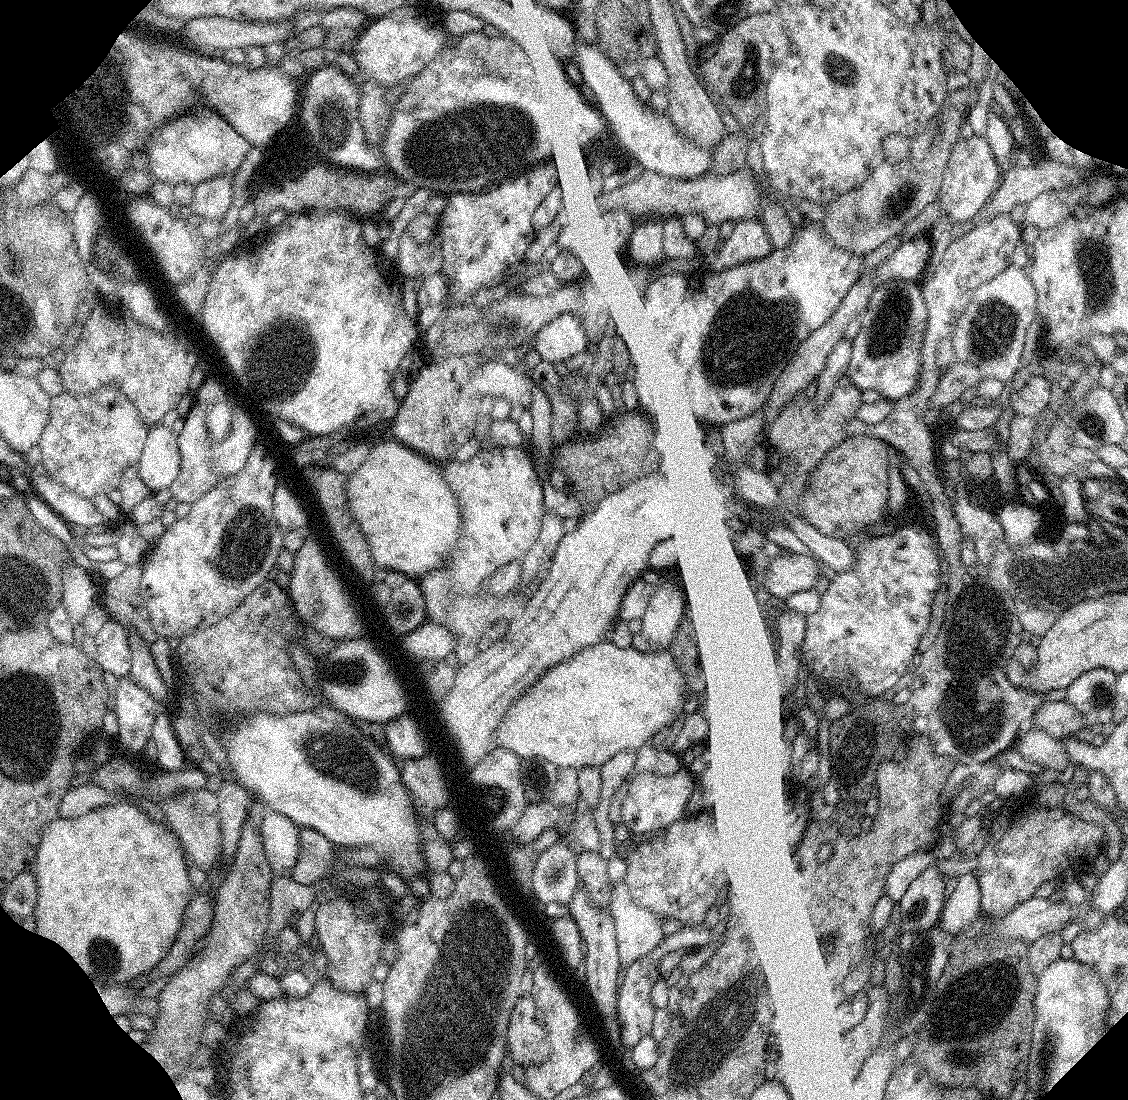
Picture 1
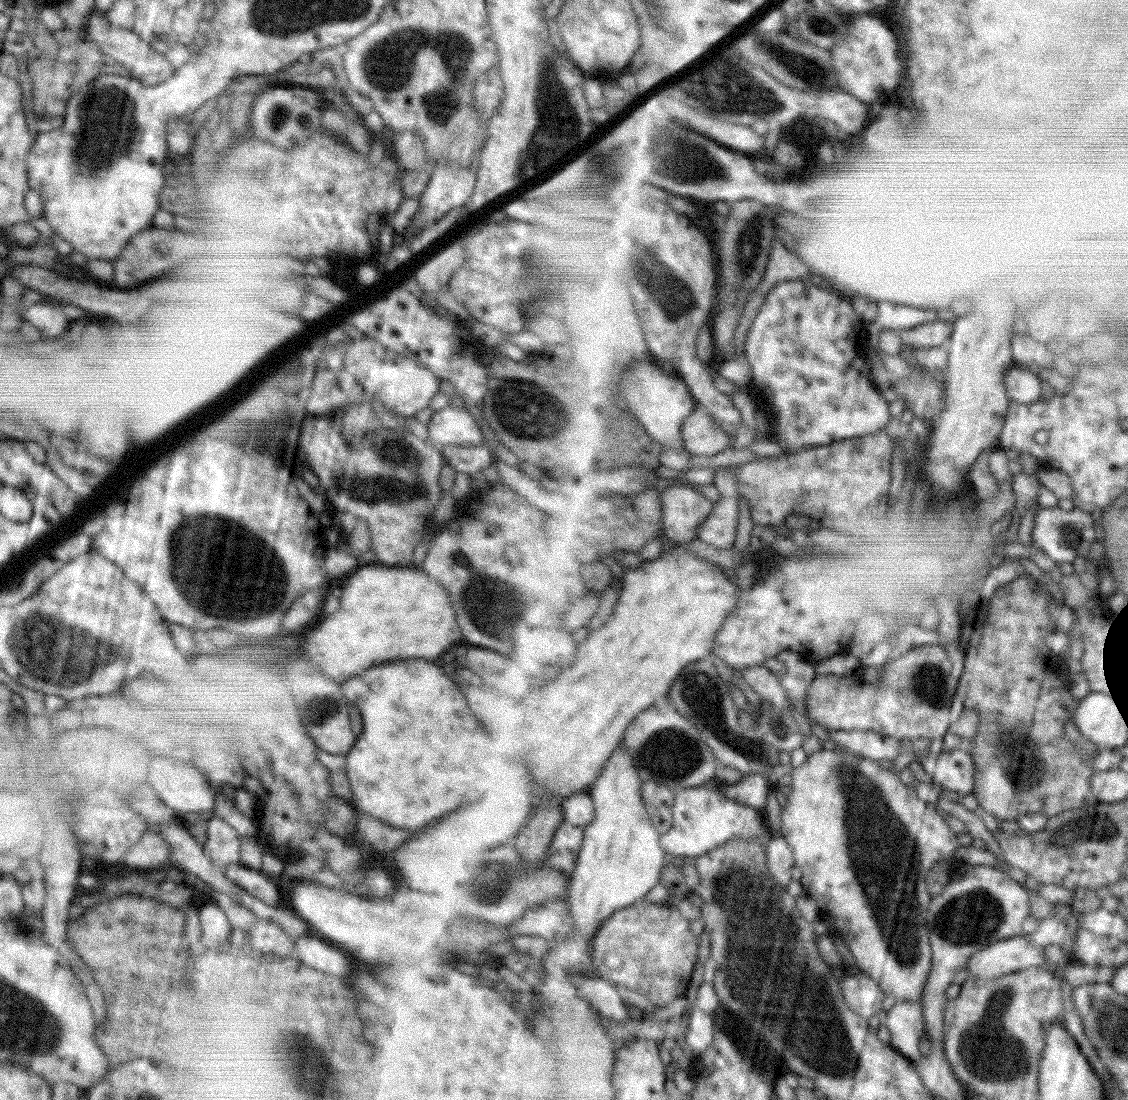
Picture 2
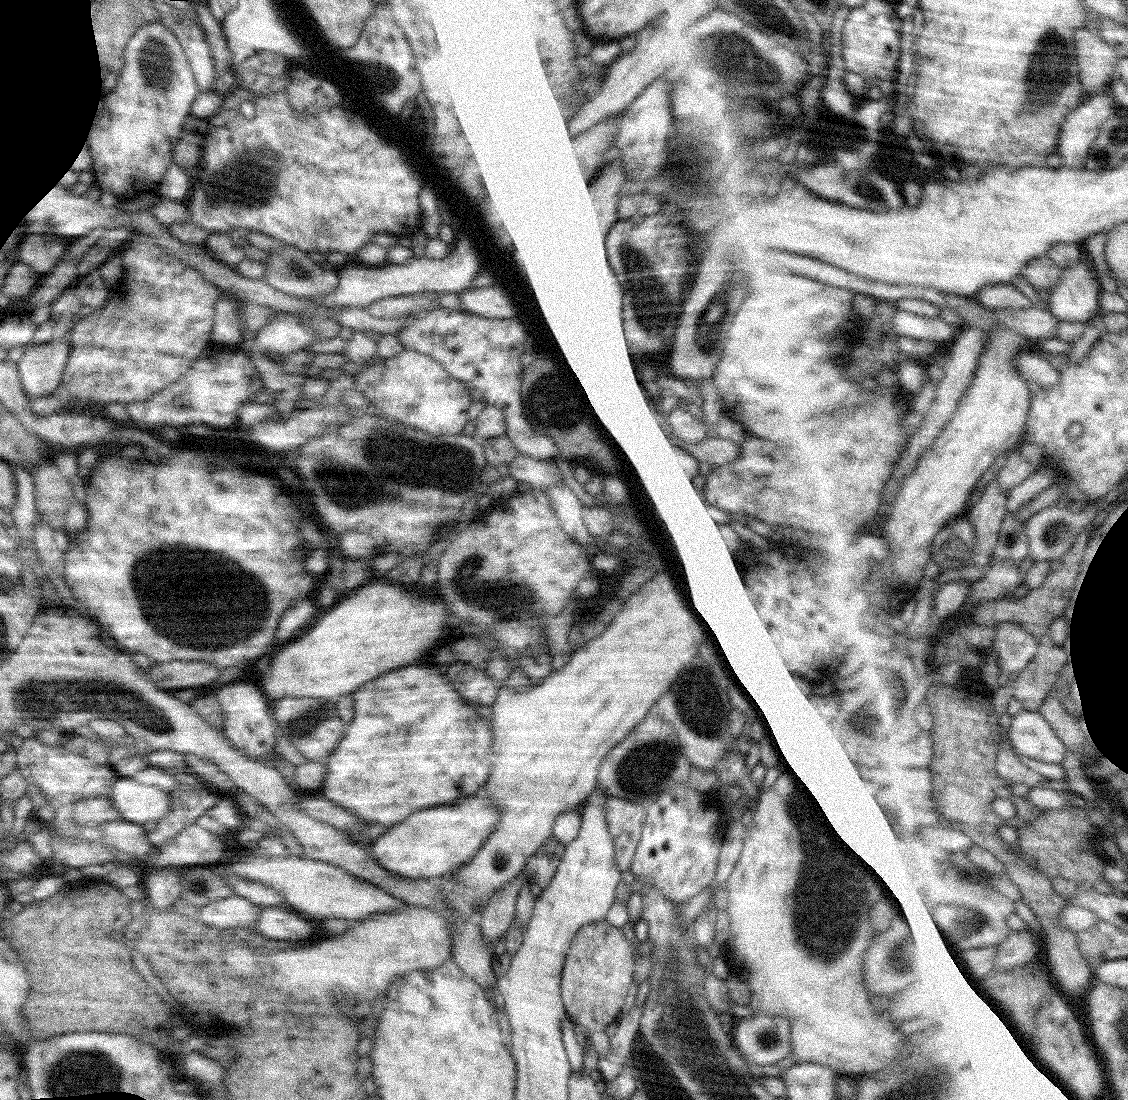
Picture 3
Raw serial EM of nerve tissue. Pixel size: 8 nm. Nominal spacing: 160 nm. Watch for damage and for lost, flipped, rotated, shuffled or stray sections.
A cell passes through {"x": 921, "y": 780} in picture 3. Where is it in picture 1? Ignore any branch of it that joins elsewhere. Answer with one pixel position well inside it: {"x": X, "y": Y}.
{"x": 635, "y": 1014}

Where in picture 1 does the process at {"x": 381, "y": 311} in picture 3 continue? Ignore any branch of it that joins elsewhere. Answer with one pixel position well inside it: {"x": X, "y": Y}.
{"x": 645, "y": 244}

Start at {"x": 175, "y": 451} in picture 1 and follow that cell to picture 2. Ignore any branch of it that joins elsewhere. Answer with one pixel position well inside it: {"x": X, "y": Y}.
{"x": 184, "y": 787}

